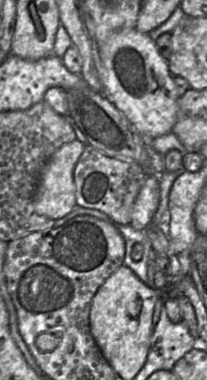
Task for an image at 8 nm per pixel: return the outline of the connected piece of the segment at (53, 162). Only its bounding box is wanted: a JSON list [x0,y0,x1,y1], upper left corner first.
[34,139,85,220]

